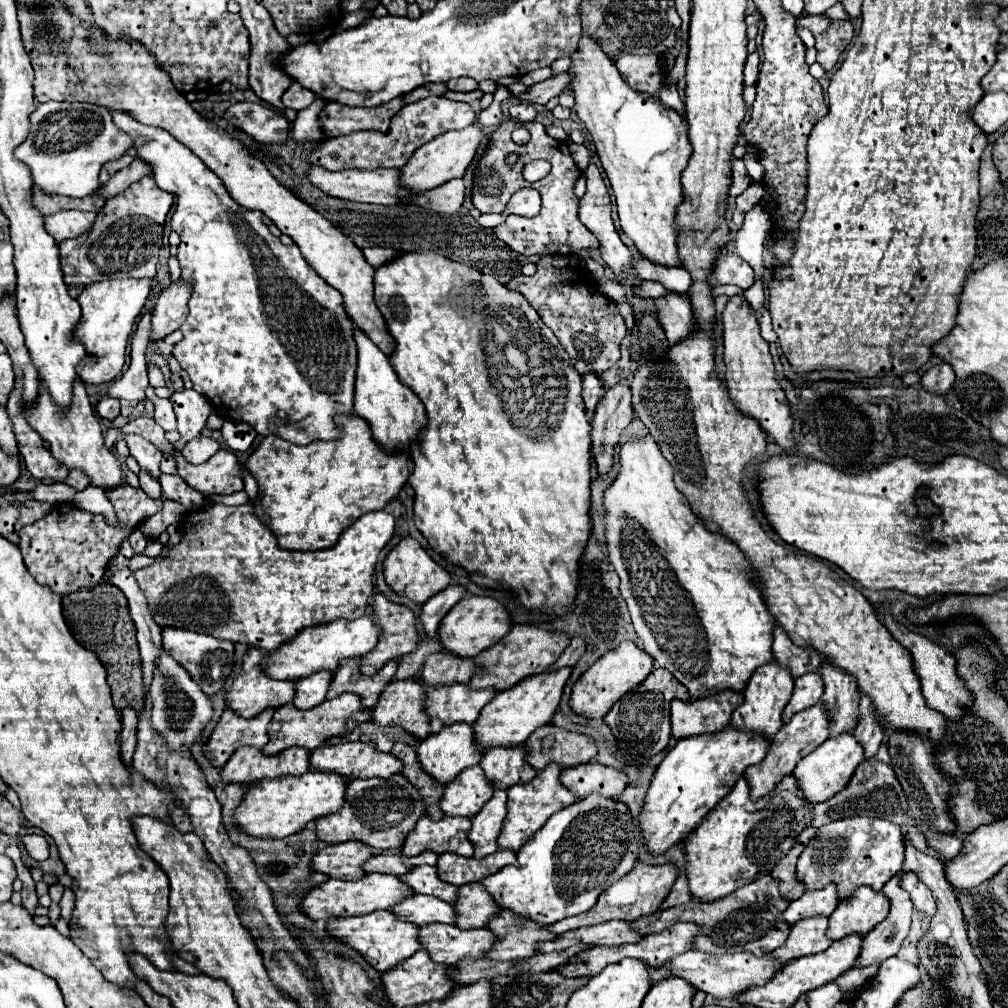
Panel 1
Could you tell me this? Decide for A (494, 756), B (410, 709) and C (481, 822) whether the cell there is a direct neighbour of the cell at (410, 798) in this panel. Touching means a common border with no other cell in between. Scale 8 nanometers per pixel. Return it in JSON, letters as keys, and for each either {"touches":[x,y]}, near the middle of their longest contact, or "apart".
{"A":"apart","B":"apart","C":"apart"}

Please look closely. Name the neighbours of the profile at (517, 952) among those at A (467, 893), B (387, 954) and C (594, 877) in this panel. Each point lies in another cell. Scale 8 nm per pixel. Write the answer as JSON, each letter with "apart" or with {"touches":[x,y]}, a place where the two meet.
{"A":{"touches":[491,917]},"B":"apart","C":{"touches":[523,919]}}

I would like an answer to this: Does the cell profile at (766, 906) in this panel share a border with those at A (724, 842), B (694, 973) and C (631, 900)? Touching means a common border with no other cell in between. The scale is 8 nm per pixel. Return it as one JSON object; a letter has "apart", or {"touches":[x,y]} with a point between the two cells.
{"A":{"touches":[731,891]},"B":{"touches":[730,953]},"C":{"touches":[644,916]}}

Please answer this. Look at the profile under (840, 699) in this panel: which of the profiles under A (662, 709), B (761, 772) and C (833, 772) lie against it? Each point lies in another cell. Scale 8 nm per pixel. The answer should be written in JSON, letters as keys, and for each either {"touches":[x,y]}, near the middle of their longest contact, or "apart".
{"A":"apart","B":{"touches":[828,717]},"C":{"touches":[840,734]}}

